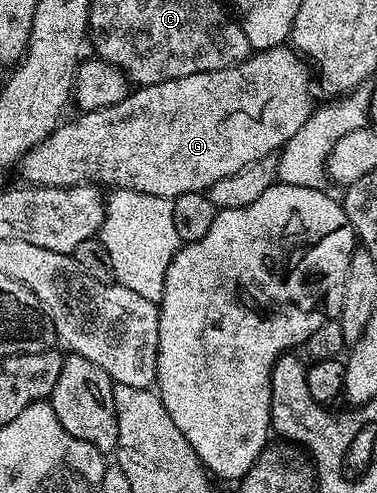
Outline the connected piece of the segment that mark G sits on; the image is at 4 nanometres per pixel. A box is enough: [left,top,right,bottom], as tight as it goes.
[19,44,315,199]

